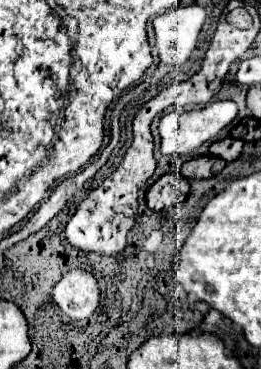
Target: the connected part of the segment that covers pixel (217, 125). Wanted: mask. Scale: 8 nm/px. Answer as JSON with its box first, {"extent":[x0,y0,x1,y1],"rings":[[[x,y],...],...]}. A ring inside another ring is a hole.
{"extent":[159,100,237,156],"rings":[[[215,100],[215,102],[209,102],[205,108],[199,108],[199,110],[177,108],[159,120],[159,136],[161,136],[159,150],[163,156],[191,154],[199,146],[203,146],[207,140],[213,140],[235,116],[237,116],[237,104],[231,100]]]}

